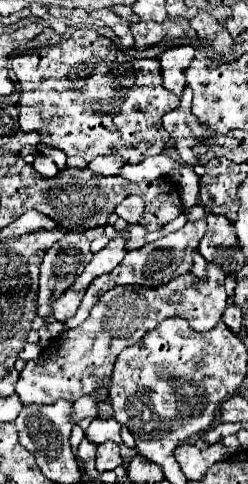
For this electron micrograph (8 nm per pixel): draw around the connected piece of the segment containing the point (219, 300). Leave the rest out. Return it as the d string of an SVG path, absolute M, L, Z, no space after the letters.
M207 262L204 279L196 278L194 274L184 274L158 288L118 286L108 290L78 328L66 330L58 338L50 340L40 358L26 364L26 368L20 372L16 394L20 396L22 404L54 404L58 398L74 402L80 396L90 396L102 382L112 378L116 356L124 348L136 344L148 330L172 316L188 320L190 328L196 332L212 330L228 306L225 277L221 266Z

